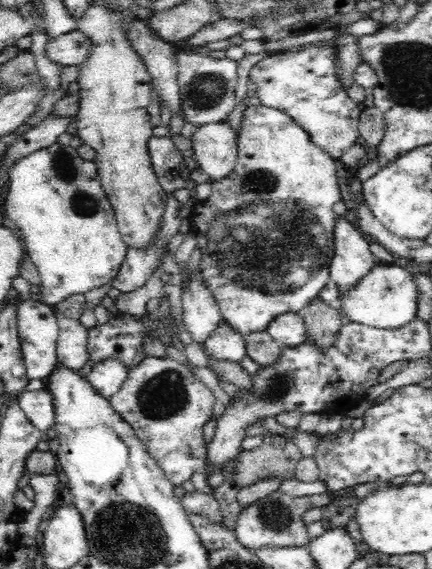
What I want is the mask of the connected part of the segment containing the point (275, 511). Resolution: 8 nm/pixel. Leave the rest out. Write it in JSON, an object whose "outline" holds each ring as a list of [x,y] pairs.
{"outline":[[[279,490],[272,492],[269,496],[253,502],[247,508],[239,509],[239,518],[235,522],[235,537],[239,544],[247,547],[248,550],[256,552],[256,548],[265,547],[292,547],[306,546],[311,542],[307,534],[307,526],[302,517],[311,508],[319,508],[329,504],[334,497],[333,493],[321,492],[309,496],[291,497]]]}

